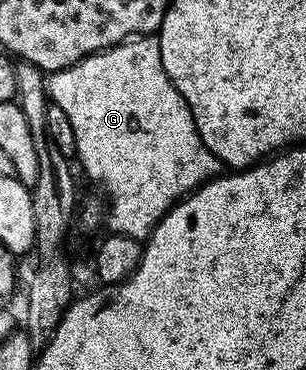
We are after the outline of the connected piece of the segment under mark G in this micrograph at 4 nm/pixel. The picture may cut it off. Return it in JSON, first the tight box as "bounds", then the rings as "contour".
{"bounds":[46,37,221,240],"contour":[[[133,37],[108,51],[88,55],[73,67],[51,72],[46,82],[49,100],[70,117],[76,138],[75,158],[108,194],[106,227],[108,223],[111,234],[147,240],[174,204],[221,174],[220,159],[206,149],[182,93],[162,65],[159,38]]]}

